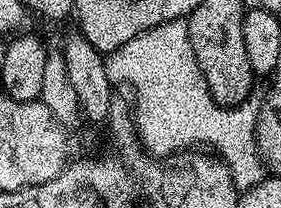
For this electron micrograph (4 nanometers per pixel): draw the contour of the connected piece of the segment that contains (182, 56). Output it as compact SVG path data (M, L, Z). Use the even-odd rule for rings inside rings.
M185 19L152 26L152 30L144 30L144 34L132 38L132 42L124 42L124 46L109 53L106 69L111 80L128 80L132 84L136 96L132 119L138 139L149 155L165 158L201 146L217 154L222 163L230 167L234 184L240 190L250 189L264 179L264 161L258 153L259 101L251 98L233 106L217 104L214 101L214 95L209 90L208 82L200 70L200 62L192 48Z

